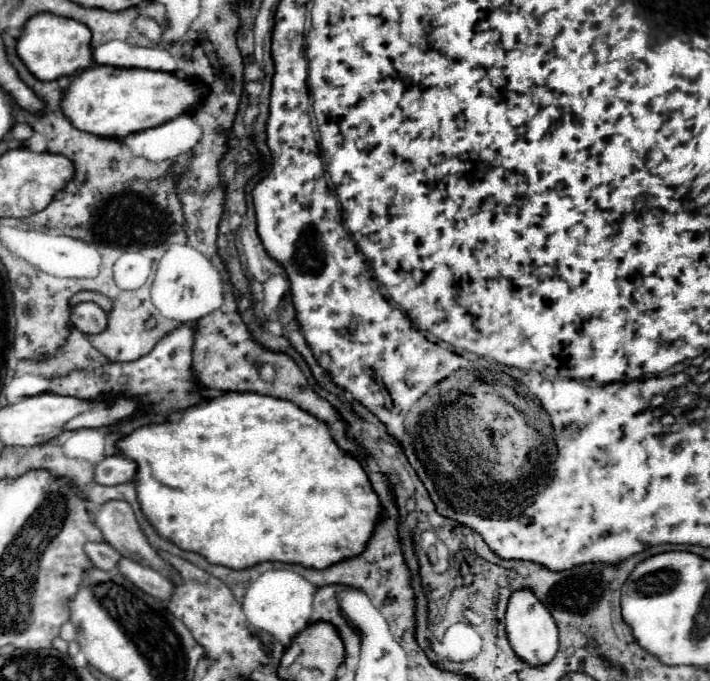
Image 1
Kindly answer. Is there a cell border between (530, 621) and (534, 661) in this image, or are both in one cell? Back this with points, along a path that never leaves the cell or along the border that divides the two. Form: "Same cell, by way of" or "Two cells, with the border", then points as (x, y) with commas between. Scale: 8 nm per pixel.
Same cell, by way of (529, 656)

